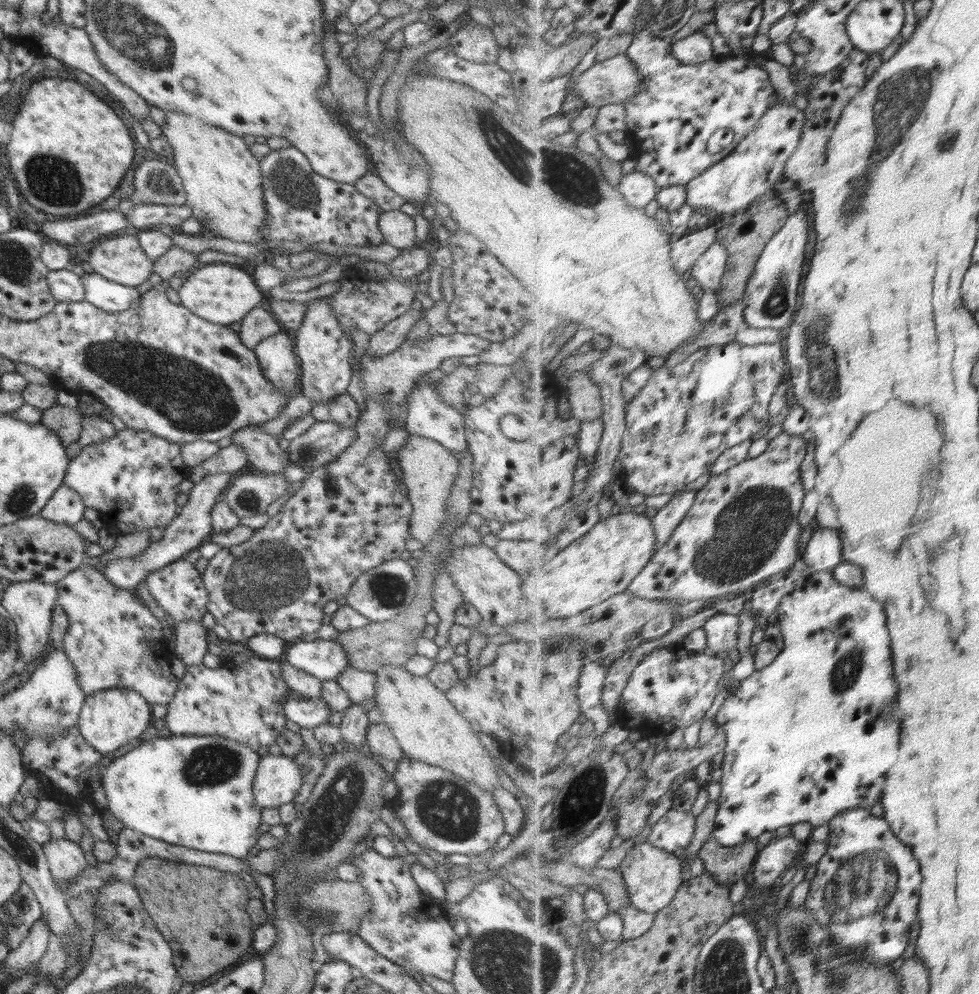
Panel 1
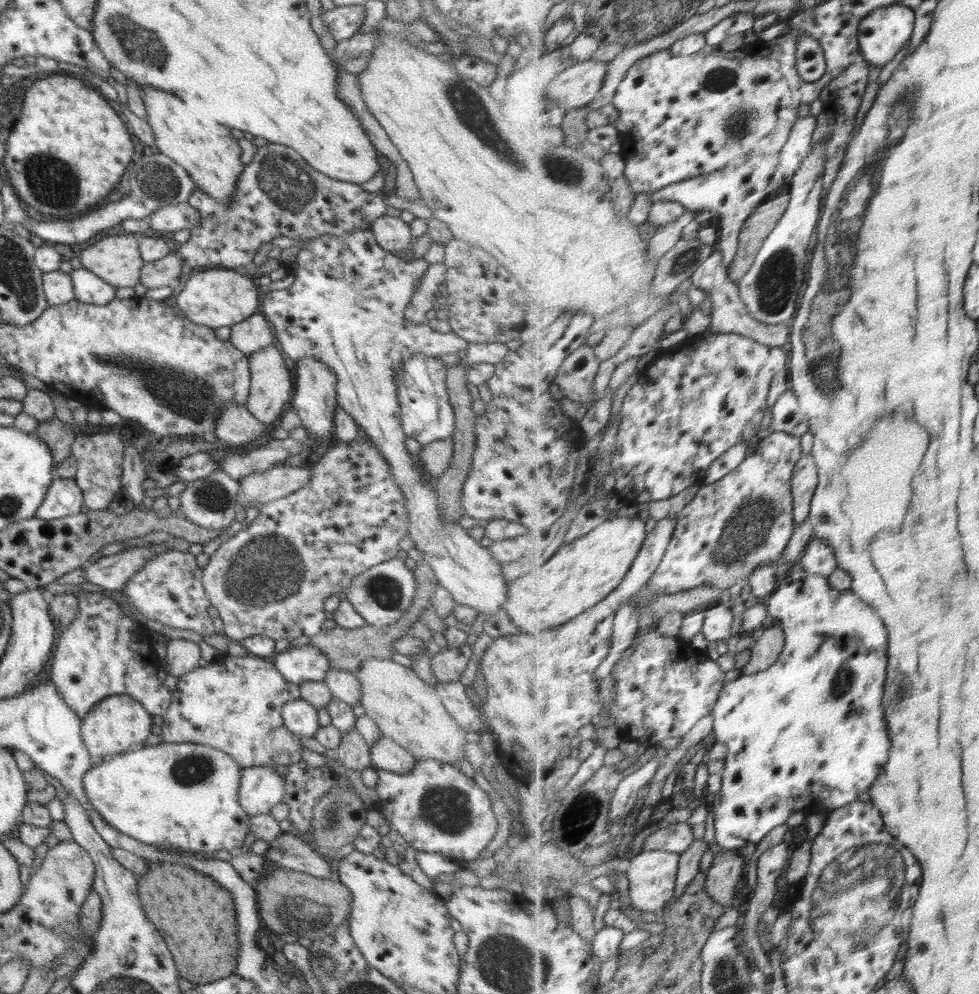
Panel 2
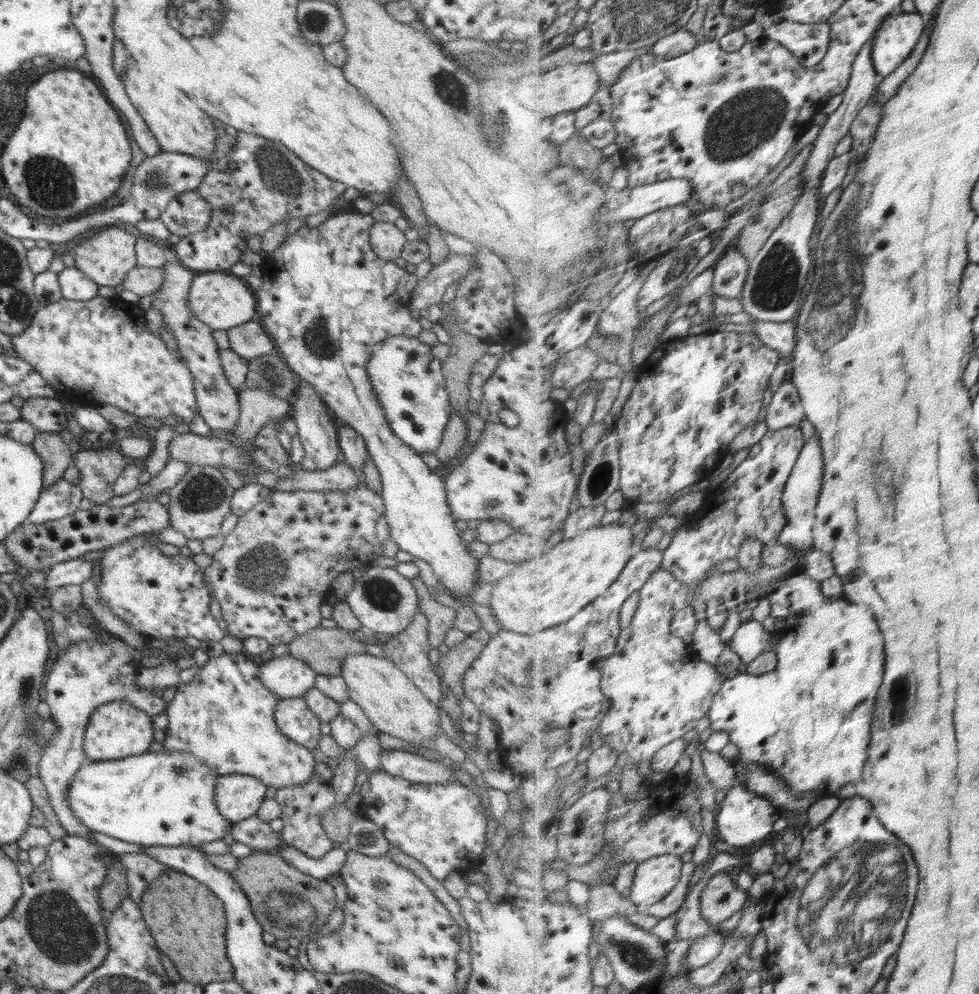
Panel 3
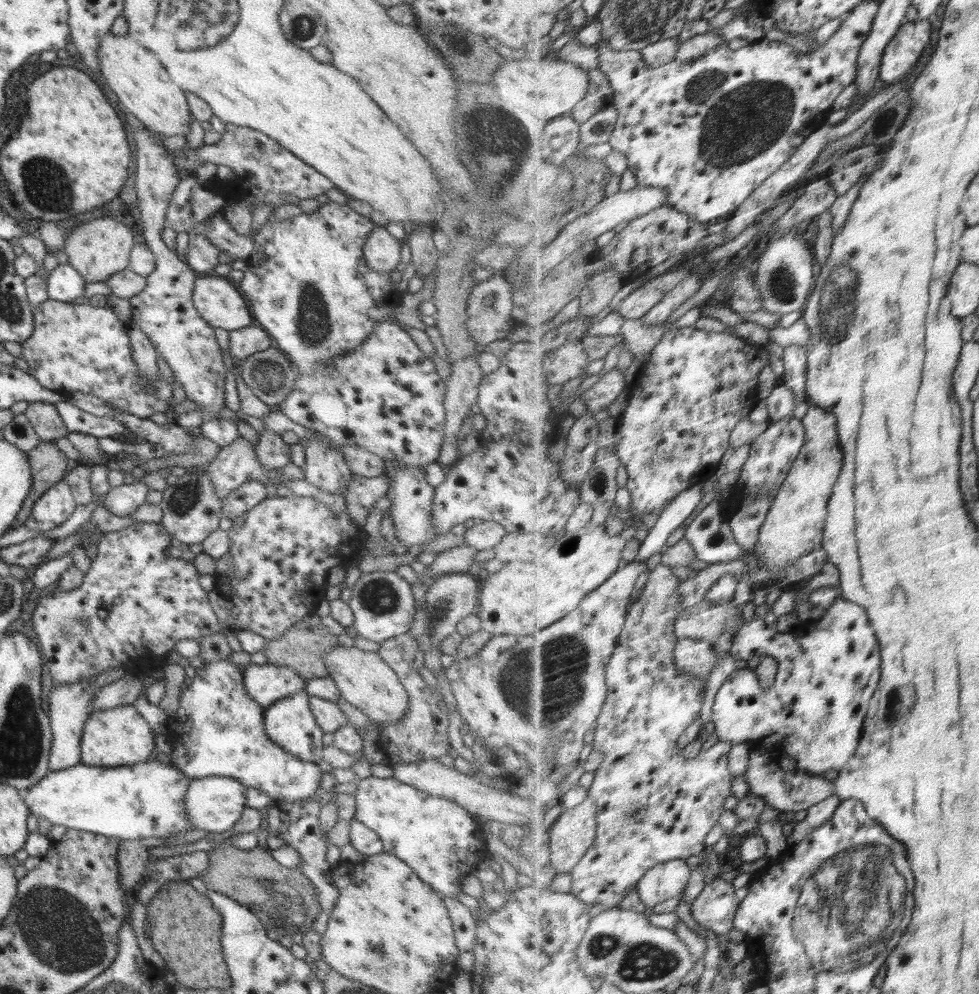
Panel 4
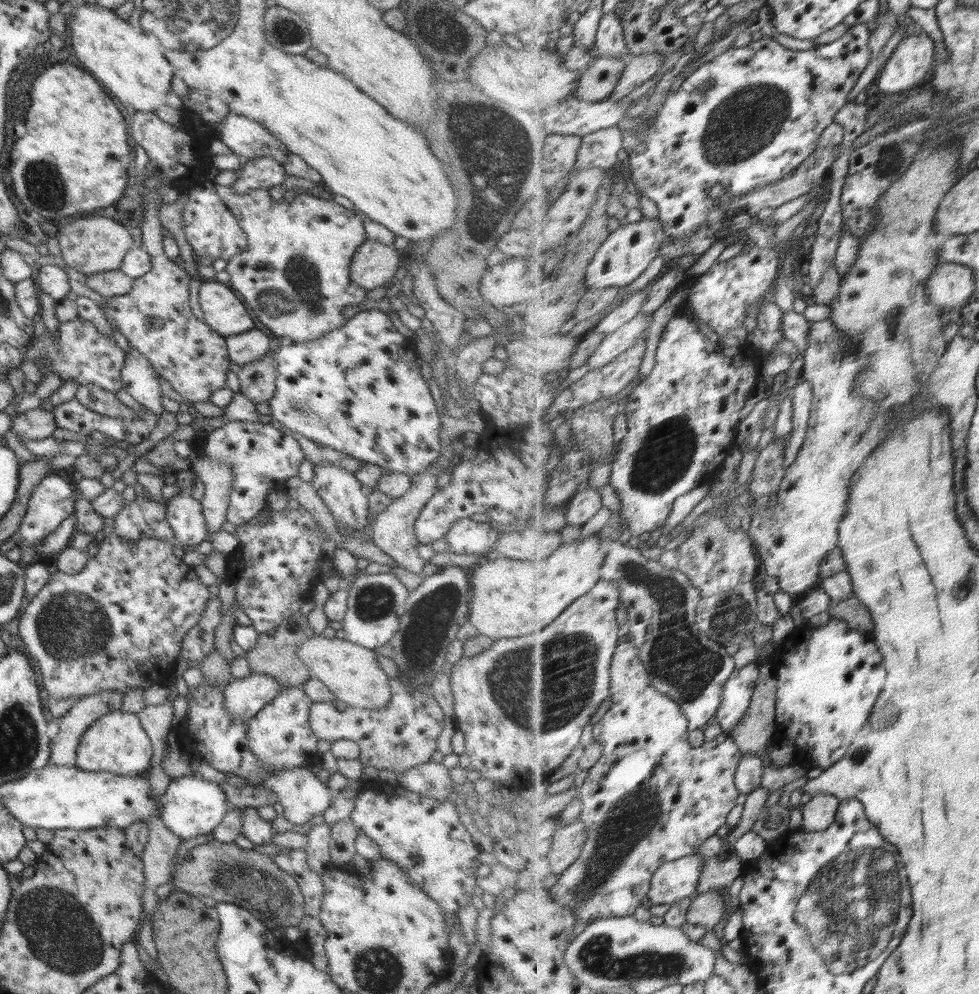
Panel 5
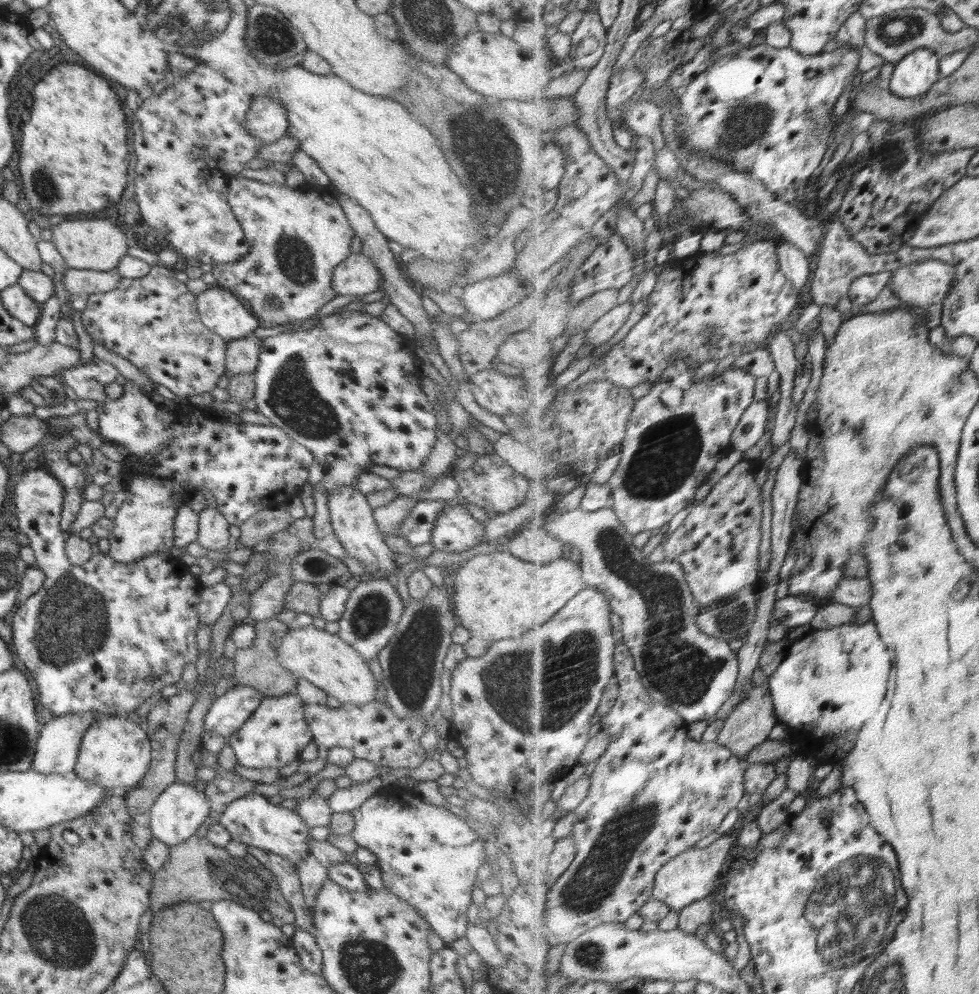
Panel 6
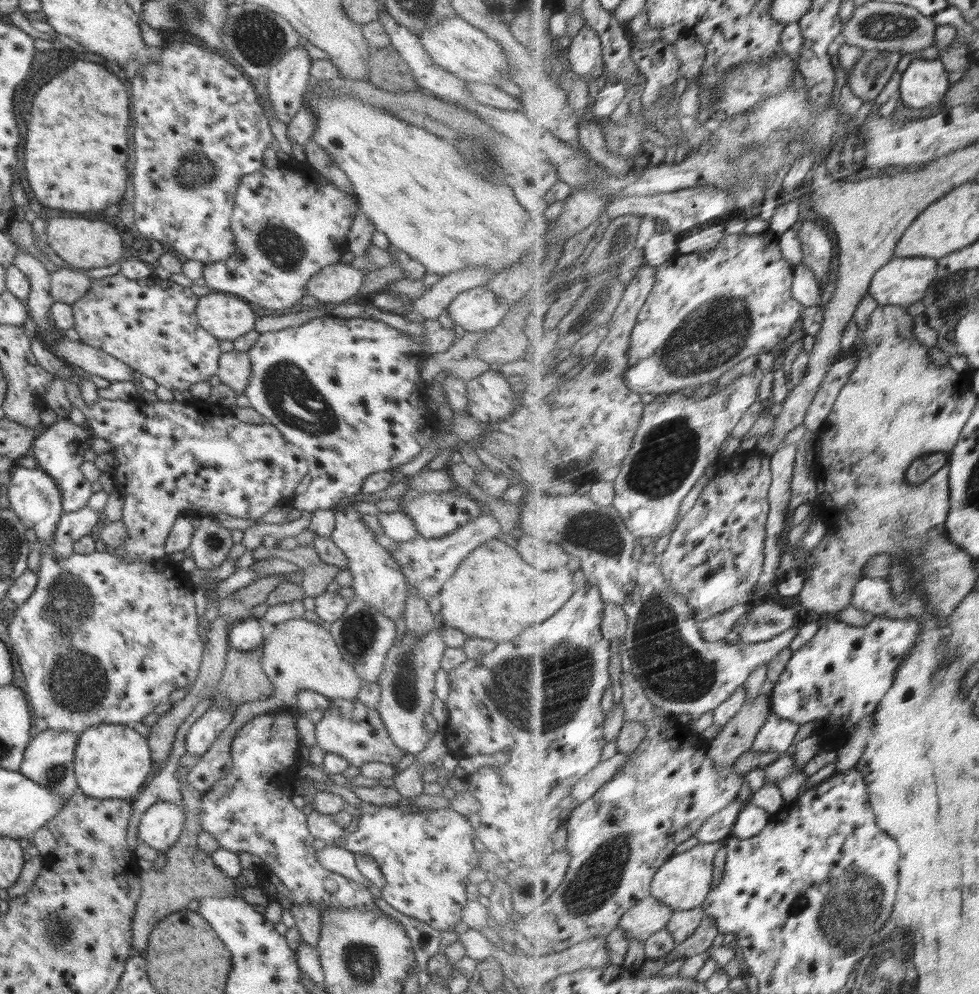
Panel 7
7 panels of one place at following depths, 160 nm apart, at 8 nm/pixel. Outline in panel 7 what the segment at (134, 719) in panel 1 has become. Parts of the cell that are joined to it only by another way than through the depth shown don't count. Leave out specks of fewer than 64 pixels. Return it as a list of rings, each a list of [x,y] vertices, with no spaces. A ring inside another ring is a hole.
[[[102,723],[81,732],[77,737],[73,765],[78,788],[84,794],[100,800],[113,798],[132,801],[136,799],[149,782],[151,772],[154,770],[147,738],[140,735],[133,726],[123,724]]]

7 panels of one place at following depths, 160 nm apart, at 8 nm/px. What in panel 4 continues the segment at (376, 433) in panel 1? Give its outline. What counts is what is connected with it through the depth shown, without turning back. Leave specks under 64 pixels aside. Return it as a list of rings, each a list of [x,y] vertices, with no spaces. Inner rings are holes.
[[[278,495],[272,498],[267,497],[264,502],[257,504],[255,507],[242,513],[239,517],[236,517],[233,520],[232,527],[227,530],[227,533],[231,542],[230,548],[224,556],[216,559],[216,570],[213,573],[215,577],[214,590],[230,604],[230,618],[227,627],[234,633],[244,630],[256,632],[256,634],[262,636],[267,641],[278,639],[293,624],[296,624],[299,620],[305,618],[305,616],[315,613],[316,606],[325,599],[325,591],[328,587],[327,572],[332,566],[347,566],[353,559],[357,558],[363,544],[361,538],[367,534],[363,529],[363,525],[352,520],[347,508],[338,514],[329,506],[318,502],[318,500],[314,500],[314,498],[304,498],[295,495],[285,498],[280,498]]]

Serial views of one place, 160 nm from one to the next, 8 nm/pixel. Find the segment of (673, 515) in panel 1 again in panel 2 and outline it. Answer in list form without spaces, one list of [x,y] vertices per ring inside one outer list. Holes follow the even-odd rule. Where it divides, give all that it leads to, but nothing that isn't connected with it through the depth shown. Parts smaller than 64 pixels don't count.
[[[678,514],[675,518],[669,516],[660,520],[655,529],[649,534],[649,538],[646,539],[645,546],[643,546],[641,554],[638,555],[637,562],[634,563],[633,570],[629,572],[629,575],[626,577],[625,582],[622,583],[622,586],[618,588],[618,590],[615,590],[609,598],[603,600],[594,608],[587,610],[584,614],[578,616],[577,619],[571,620],[569,623],[560,626],[559,629],[558,627],[548,629],[544,634],[536,632],[534,636],[531,636],[530,634],[514,631],[511,635],[494,638],[494,642],[492,642],[486,651],[484,651],[484,656],[480,659],[478,665],[478,668],[480,668],[482,674],[484,674],[484,680],[486,681],[487,686],[486,702],[482,702],[481,707],[477,707],[472,704],[472,701],[470,701],[468,695],[465,693],[466,688],[462,685],[462,683],[460,683],[460,681],[453,683],[443,683],[438,681],[433,686],[438,698],[440,698],[441,703],[444,705],[444,708],[446,708],[446,710],[450,713],[450,716],[458,723],[458,726],[465,733],[488,732],[488,734],[495,737],[498,744],[499,757],[501,759],[501,768],[510,772],[510,774],[518,780],[518,783],[521,786],[526,783],[533,782],[535,779],[545,779],[549,773],[554,772],[554,769],[558,768],[565,758],[575,752],[578,741],[578,730],[580,730],[580,728],[584,728],[584,726],[588,726],[588,724],[595,724],[601,719],[604,712],[604,704],[602,703],[602,696],[600,696],[600,689],[598,688],[599,685],[596,685],[596,681],[594,681],[594,672],[596,672],[596,670],[600,668],[600,664],[602,664],[602,662],[610,656],[610,650],[612,650],[612,646],[614,646],[614,621],[616,620],[617,612],[620,610],[621,604],[623,605],[631,596],[634,596],[647,588],[647,584],[652,580],[654,573],[658,570],[658,567],[665,559],[666,553],[669,551],[672,539],[677,532],[678,521]]]

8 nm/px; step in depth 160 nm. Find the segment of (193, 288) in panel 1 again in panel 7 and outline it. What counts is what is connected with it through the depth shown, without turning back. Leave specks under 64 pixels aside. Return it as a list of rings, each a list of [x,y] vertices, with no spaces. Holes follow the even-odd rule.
[[[218,291],[199,298],[195,314],[200,326],[218,340],[236,340],[254,330],[258,319],[246,300]]]

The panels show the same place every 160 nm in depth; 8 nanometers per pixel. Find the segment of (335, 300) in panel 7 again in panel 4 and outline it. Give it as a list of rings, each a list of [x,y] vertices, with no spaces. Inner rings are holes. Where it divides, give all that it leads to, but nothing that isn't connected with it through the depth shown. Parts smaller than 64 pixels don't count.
[[[375,226],[364,243],[364,258],[373,271],[391,273],[400,262],[401,244],[385,227]]]

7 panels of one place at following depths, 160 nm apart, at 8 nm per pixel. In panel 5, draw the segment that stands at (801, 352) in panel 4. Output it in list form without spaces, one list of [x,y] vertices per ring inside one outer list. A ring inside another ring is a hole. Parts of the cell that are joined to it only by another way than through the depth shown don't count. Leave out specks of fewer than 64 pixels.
[[[800,377],[800,382],[794,387],[795,418],[794,418],[794,433],[787,447],[785,457],[785,478],[791,469],[791,466],[800,456],[801,450],[805,445],[806,436],[810,432],[810,420],[812,420],[812,411],[814,408],[814,390],[812,384],[804,377]]]

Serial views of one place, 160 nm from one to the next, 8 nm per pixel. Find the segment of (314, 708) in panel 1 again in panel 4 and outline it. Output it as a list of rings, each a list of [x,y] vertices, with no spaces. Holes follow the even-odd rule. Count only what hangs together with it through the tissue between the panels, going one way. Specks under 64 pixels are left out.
[[[303,688],[300,692],[277,700],[264,709],[264,724],[266,734],[286,752],[297,756],[300,760],[316,763],[322,762],[323,730],[318,726],[309,705],[309,693]]]

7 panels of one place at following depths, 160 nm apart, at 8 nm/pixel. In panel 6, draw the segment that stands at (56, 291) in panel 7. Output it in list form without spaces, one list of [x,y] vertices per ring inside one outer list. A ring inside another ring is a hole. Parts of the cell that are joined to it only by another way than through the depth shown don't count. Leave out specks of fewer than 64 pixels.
[[[69,268],[63,274],[63,283],[71,298],[81,294],[110,292],[118,288],[120,275],[114,271],[93,271]]]

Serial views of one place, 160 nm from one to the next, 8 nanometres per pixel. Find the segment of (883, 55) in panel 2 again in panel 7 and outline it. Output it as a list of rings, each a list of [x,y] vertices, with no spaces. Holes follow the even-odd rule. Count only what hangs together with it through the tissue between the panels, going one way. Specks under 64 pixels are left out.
[[[918,58],[902,75],[901,97],[907,107],[928,108],[946,98],[952,88],[950,70],[940,59]]]

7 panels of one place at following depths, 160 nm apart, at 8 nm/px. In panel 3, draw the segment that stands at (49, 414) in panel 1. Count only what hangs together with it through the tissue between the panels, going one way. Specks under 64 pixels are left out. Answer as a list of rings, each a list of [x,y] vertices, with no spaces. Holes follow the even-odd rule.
[[[54,432],[39,433],[31,445],[43,462],[43,491],[62,479],[68,465],[73,462],[72,453],[64,439]]]

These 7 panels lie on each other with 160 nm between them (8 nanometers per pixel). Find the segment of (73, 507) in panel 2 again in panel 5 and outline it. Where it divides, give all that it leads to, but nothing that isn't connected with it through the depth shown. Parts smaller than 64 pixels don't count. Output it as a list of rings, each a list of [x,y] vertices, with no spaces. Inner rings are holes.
[[[48,475],[40,480],[40,485],[32,491],[26,514],[17,530],[23,538],[23,542],[31,546],[44,545],[43,540],[46,536],[58,528],[63,520],[74,514],[74,492],[75,488],[59,475]]]

